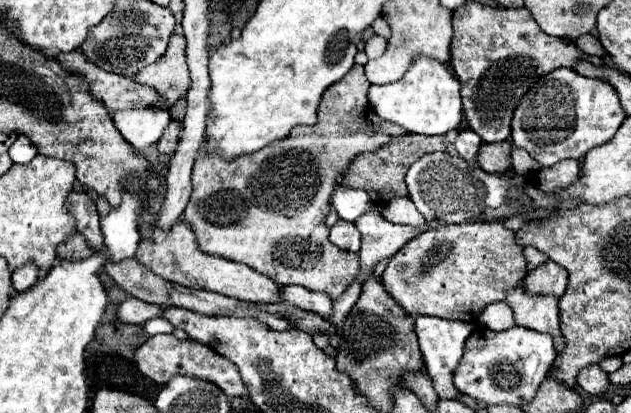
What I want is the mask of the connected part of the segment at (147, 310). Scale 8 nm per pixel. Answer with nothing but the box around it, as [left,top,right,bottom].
[117,298,165,324]

